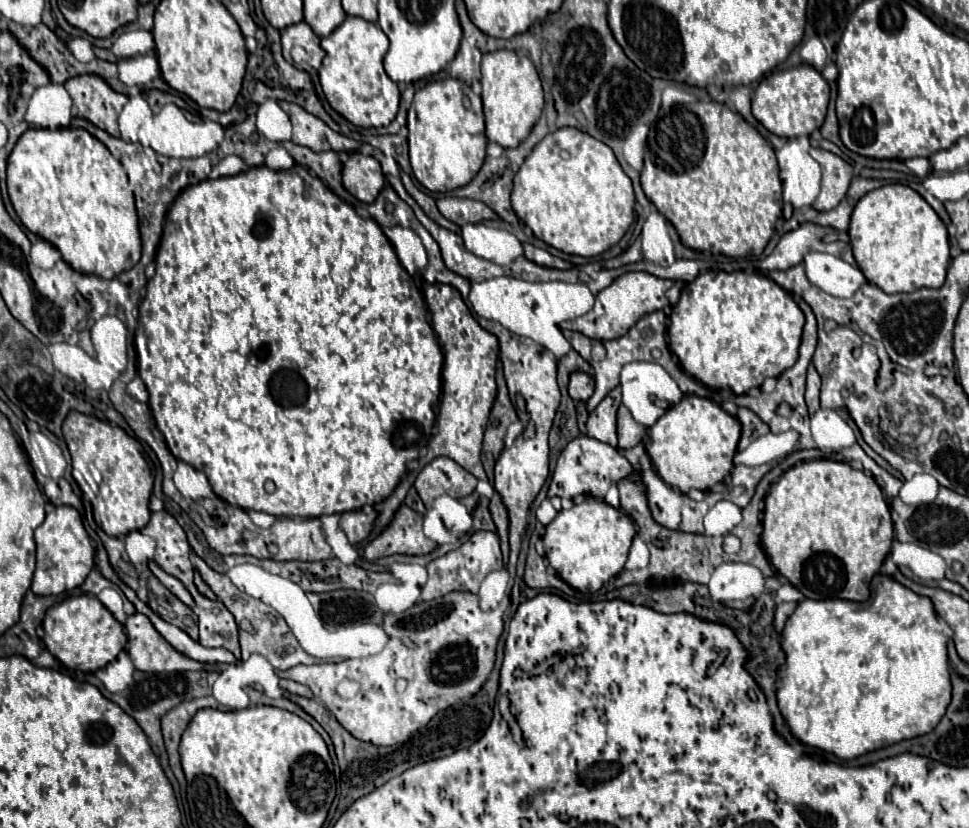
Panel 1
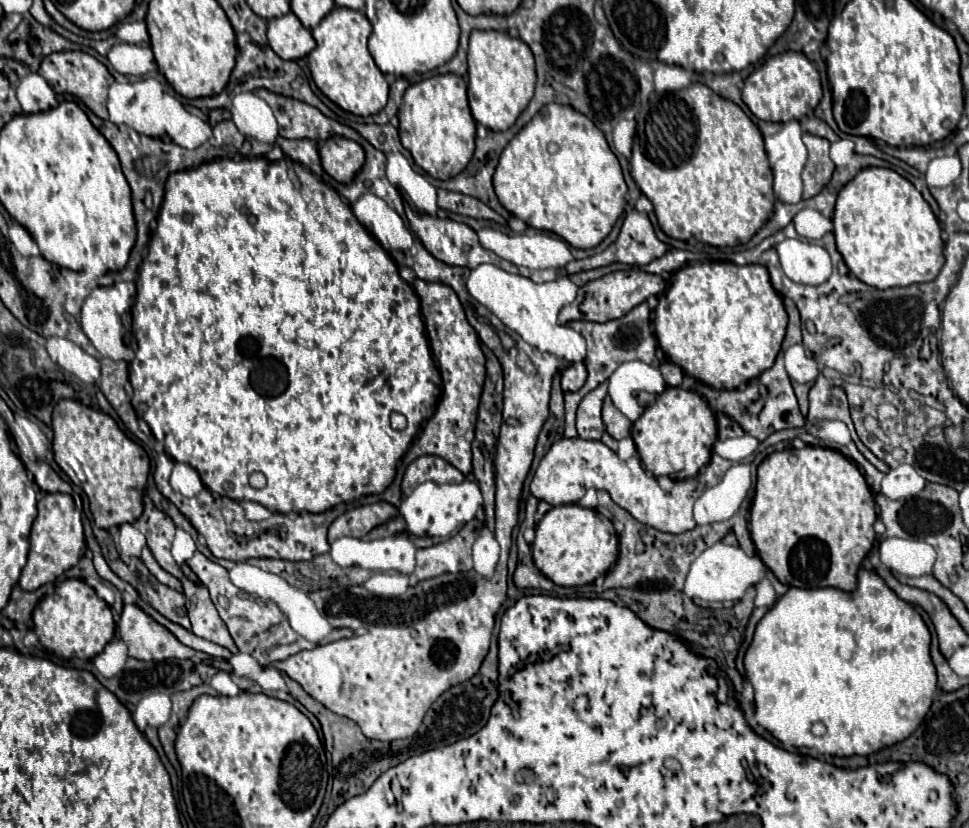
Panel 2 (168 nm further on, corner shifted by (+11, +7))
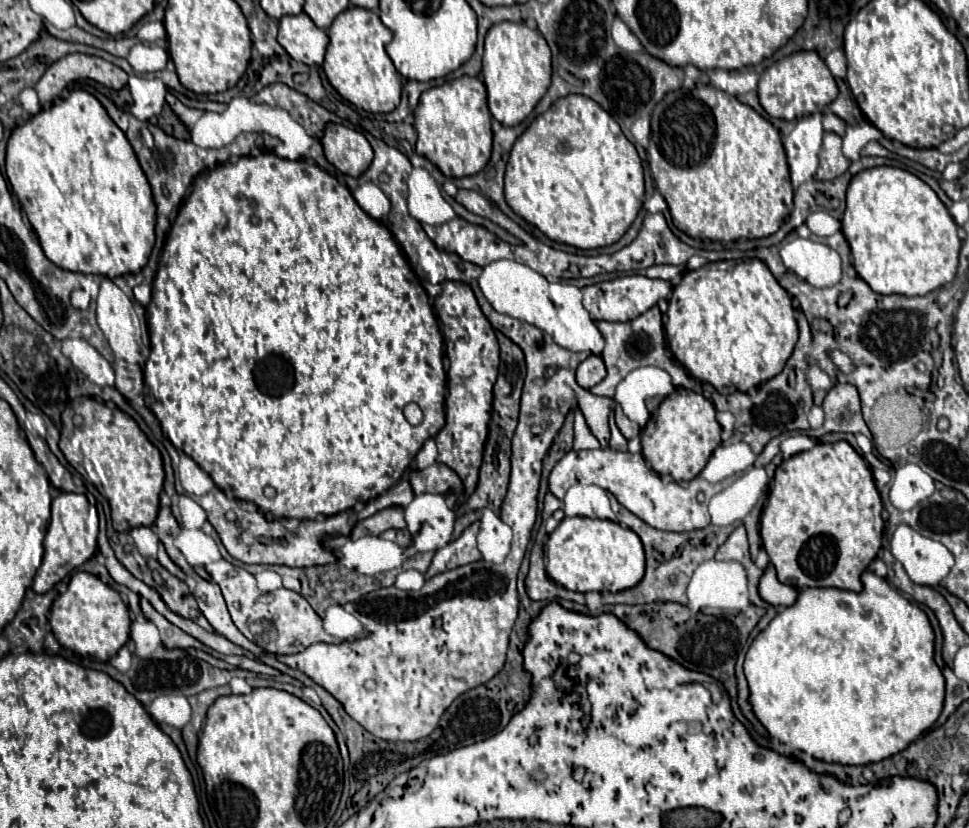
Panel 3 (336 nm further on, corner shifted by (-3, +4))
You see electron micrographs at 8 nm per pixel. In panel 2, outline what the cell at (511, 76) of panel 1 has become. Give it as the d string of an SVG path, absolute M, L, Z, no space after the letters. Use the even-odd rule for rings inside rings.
M474 30L470 34L470 50L468 50L468 102L476 122L484 124L486 128L500 132L508 130L522 110L528 106L536 84L536 70L534 70L534 56L526 42L520 38L512 38L508 32L498 30Z

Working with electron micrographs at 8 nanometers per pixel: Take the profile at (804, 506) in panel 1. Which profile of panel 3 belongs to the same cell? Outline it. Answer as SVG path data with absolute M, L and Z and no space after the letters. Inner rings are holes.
M816 443L812 449L784 459L776 467L768 505L760 519L760 537L782 583L794 587L838 587L858 593L862 591L860 575L882 547L882 511L884 507L872 471L850 443Z

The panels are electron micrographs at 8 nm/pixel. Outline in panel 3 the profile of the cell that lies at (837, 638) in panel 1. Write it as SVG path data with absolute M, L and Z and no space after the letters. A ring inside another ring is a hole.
M864 571L862 575L864 589L860 593L854 591L842 591L842 589L804 589L796 603L782 609L770 625L754 639L754 643L748 649L746 661L744 661L744 671L746 679L750 685L750 703L754 707L756 717L760 723L766 727L766 731L778 739L780 743L792 745L816 759L830 761L830 763L842 763L842 765L866 765L866 763L876 763L886 757L892 757L900 751L904 751L910 743L914 743L926 729L930 729L936 719L942 713L942 703L944 703L944 677L934 663L934 631L932 625L926 617L926 613L918 607L912 605L896 587L892 587L884 577L878 577L872 571Z

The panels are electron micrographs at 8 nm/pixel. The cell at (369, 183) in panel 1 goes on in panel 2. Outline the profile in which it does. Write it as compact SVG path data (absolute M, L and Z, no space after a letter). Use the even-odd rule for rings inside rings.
M330 136L318 148L322 168L338 182L348 184L364 164L364 150L358 142L344 136Z

